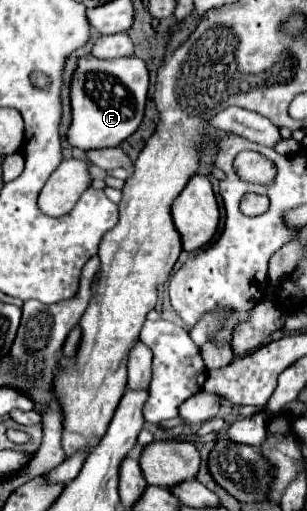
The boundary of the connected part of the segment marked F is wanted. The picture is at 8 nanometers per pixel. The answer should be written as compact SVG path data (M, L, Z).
M80 56L70 82L72 120L66 140L80 150L112 148L126 140L142 122L148 92L146 64L136 56L100 60L94 56Z

